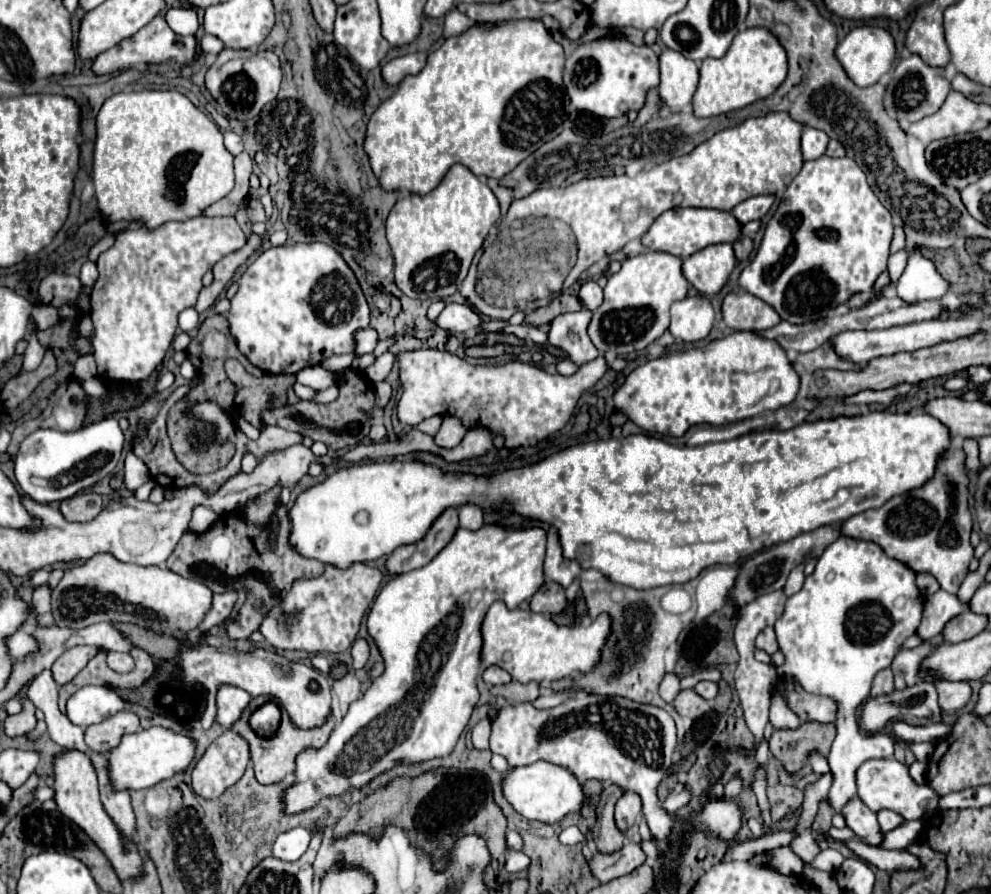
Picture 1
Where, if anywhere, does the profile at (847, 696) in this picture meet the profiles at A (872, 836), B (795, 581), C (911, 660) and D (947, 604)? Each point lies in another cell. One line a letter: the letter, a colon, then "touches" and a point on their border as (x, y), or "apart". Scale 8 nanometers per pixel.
A: touches (847, 802)
B: touches (800, 589)
C: touches (894, 657)
D: touches (921, 615)

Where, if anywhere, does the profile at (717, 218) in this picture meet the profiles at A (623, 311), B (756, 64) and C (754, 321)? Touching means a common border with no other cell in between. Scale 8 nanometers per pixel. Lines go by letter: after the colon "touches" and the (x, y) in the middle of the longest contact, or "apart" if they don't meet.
A: touches (663, 252)
B: apart
C: apart

